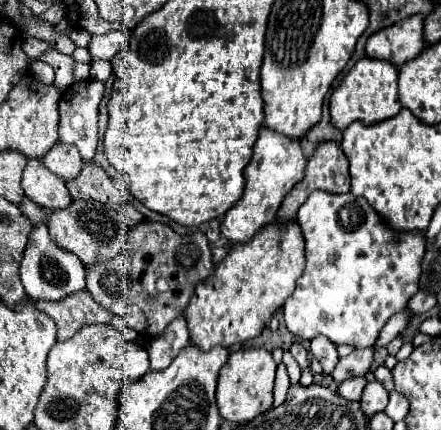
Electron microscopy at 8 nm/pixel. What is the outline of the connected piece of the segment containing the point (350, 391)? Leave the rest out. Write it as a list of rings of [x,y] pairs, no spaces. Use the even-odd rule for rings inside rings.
[[[353,377],[353,379],[347,379],[339,385],[339,395],[349,399],[349,401],[361,401],[361,395],[363,395],[363,389],[365,389],[367,381],[363,377]]]

